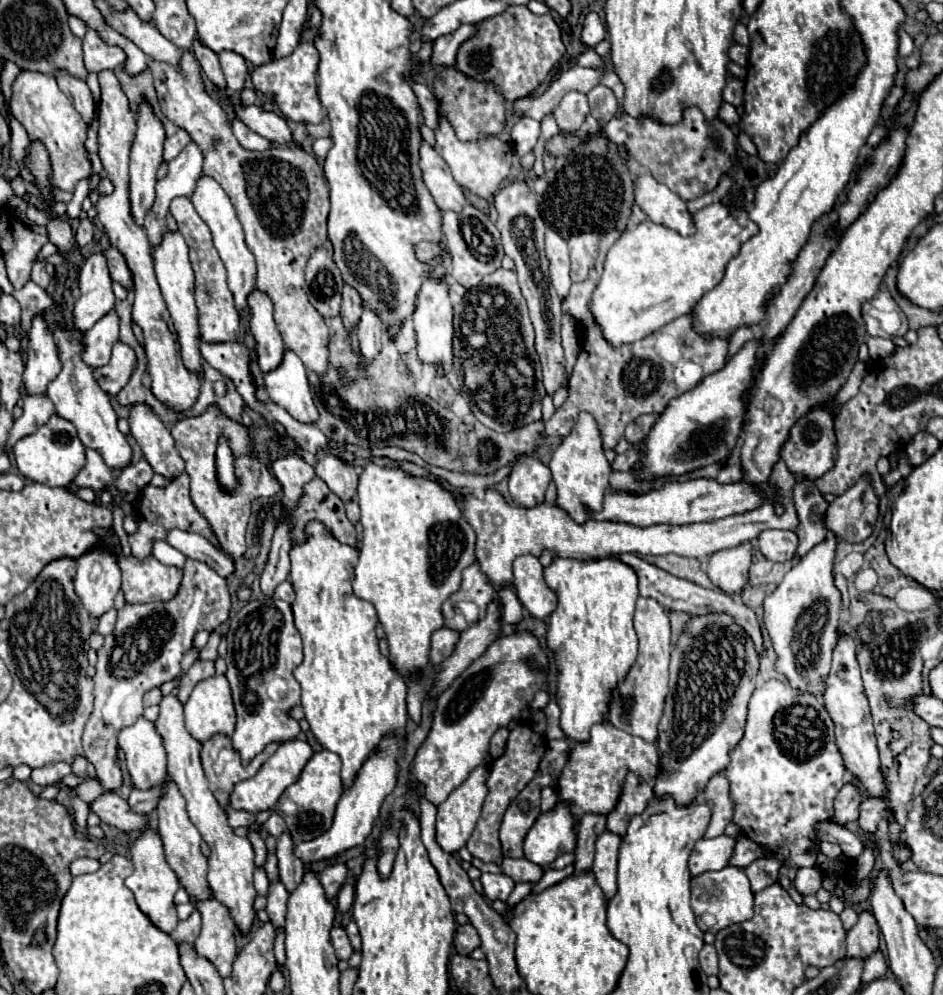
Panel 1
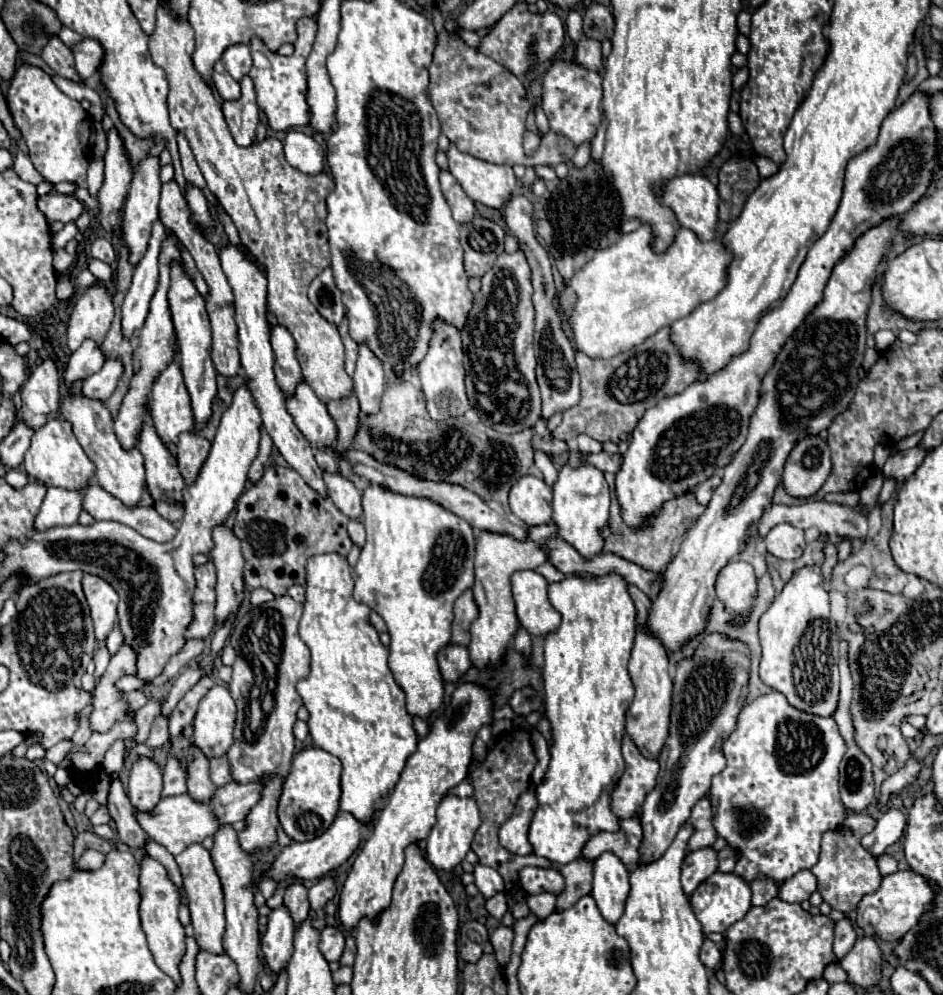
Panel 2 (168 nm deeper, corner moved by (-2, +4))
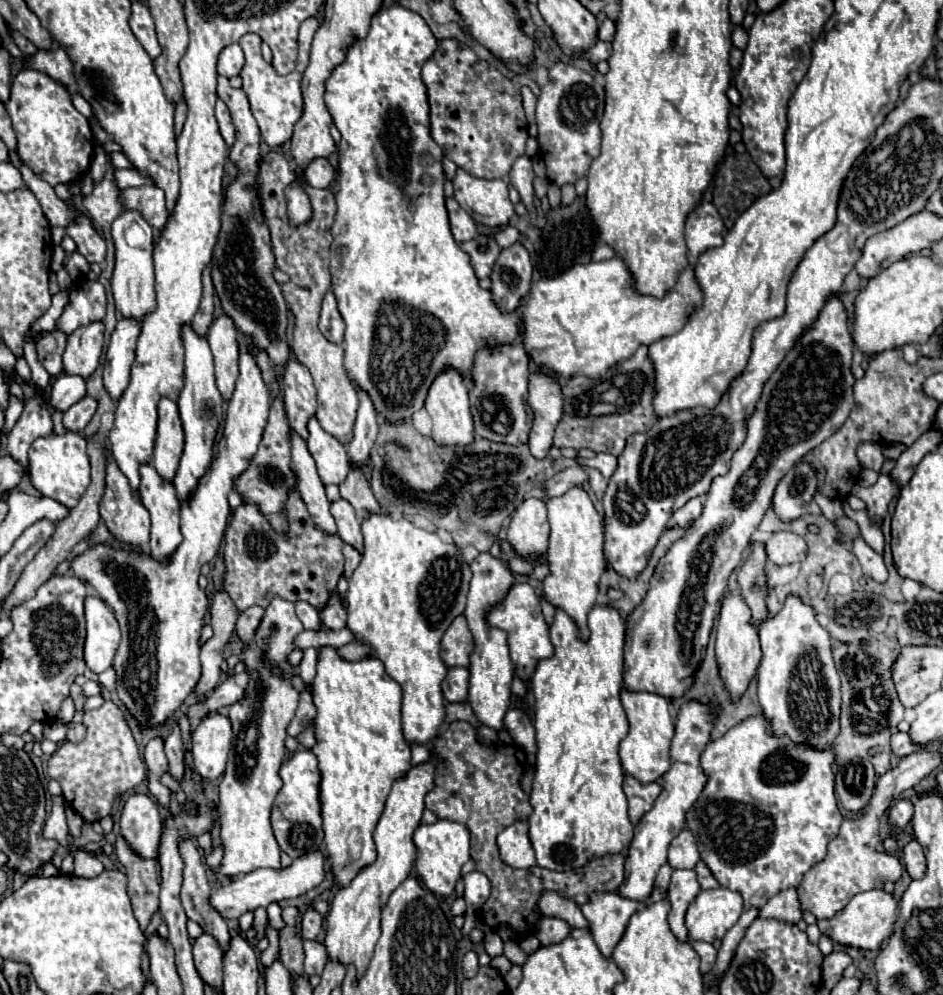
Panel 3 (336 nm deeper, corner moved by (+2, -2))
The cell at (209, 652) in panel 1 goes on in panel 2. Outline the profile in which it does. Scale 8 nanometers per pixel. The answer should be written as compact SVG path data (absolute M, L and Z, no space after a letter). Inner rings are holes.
M192 667L192 669L186 669L186 671L176 679L170 695L166 697L166 701L164 701L164 705L162 705L162 717L170 719L174 707L178 705L178 701L182 699L182 695L186 695L186 691L190 691L190 687L194 687L194 683L198 683L200 675L202 675L200 667Z

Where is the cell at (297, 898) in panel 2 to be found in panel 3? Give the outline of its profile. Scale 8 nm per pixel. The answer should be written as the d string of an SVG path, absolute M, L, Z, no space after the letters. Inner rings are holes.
M284 907L282 919L284 927L280 929L280 957L286 969L290 969L292 977L294 973L302 973L302 963L304 963L304 949L302 949L302 939L298 937L298 907Z

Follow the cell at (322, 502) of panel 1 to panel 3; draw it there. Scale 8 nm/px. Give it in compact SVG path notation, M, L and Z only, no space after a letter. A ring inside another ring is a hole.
M296 489L288 491L284 517L290 521L288 531L278 533L254 503L242 503L236 511L232 511L232 519L224 535L224 589L230 593L240 611L250 605L266 607L272 597L286 601L304 599L318 609L318 605L326 601L326 593L336 587L344 571L340 535L326 533L312 521Z

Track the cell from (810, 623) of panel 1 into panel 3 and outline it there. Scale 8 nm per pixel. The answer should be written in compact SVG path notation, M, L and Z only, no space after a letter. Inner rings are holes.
M790 593L778 615L764 621L760 627L762 659L756 673L758 679L758 701L764 709L764 715L770 717L772 733L786 733L792 741L806 741L818 749L834 745L840 723L840 677L832 659L832 639L828 631L816 621L812 605L806 605L798 595Z

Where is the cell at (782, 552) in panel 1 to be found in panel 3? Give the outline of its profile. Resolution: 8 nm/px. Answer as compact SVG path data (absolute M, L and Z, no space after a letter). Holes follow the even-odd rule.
M778 531L766 541L768 559L776 565L790 565L804 561L806 557L806 541L790 531Z

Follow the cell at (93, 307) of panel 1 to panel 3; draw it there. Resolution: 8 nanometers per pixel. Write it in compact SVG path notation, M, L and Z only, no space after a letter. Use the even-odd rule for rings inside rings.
M94 321L86 327L76 329L66 343L64 351L64 371L70 375L88 377L100 363L104 343L104 323Z

